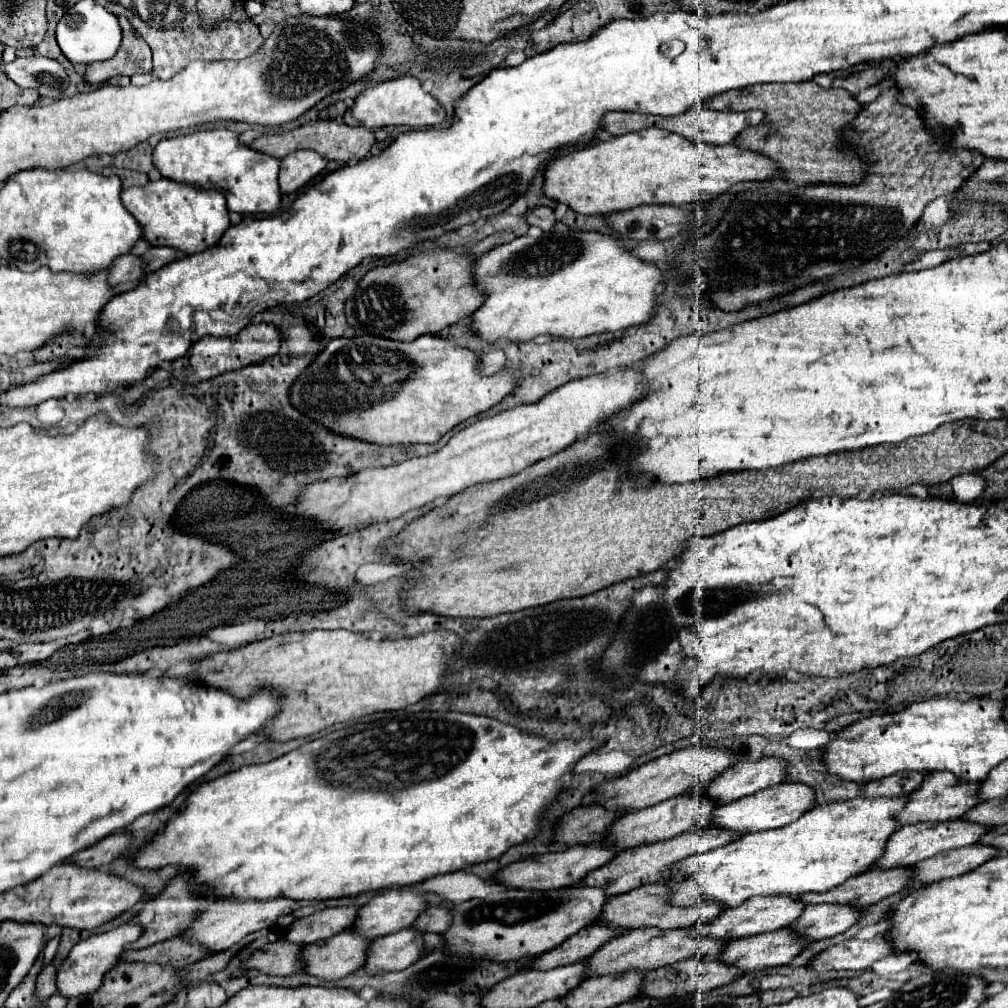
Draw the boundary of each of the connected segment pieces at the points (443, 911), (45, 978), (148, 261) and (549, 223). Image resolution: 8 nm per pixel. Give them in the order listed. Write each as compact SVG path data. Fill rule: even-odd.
M431 906L427 908L419 918L417 922L413 924L413 928L419 928L423 932L447 932L449 926L453 922L453 910L451 908L445 908L445 906Z
M47 964L43 968L43 972L39 974L37 978L37 996L47 1000L51 994L57 992L57 984L55 984L55 974L57 974L57 968L55 964Z
M159 246L159 248L151 248L149 252L143 254L143 260L145 260L145 270L147 272L155 272L167 264L171 264L173 260L177 260L179 252L175 248L169 248L169 246Z
M533 208L527 212L525 218L531 226L539 226L543 232L551 232L557 224L557 218L551 208Z

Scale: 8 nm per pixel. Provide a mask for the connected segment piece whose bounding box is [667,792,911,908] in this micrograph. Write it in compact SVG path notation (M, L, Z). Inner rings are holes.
M907 792L893 798L857 796L845 802L821 804L787 826L745 834L727 846L695 854L679 862L673 878L667 880L673 886L671 904L693 906L701 898L711 898L731 908L753 896L799 896L831 890L867 872L883 856L887 838L903 826L895 814L903 810L909 796Z

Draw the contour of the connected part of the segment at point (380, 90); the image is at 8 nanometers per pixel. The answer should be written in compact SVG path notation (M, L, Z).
M401 76L395 80L387 80L383 84L365 88L357 100L355 106L349 108L343 116L345 124L349 126L363 126L369 130L385 128L385 126L437 126L447 120L445 108L427 92L423 92L421 82L413 76Z

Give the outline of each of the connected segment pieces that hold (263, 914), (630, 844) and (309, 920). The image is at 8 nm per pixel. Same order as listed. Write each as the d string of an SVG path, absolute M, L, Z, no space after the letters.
M271 898L271 900L219 900L207 908L201 910L199 918L195 920L195 924L191 926L191 930L185 930L183 936L187 936L189 940L201 942L205 946L209 946L215 952L223 952L227 948L231 948L233 944L237 944L241 938L245 938L251 932L257 932L261 928L271 928L275 926L275 922L287 914L289 908L293 908L297 904L297 900L291 898Z
M683 794L665 802L659 802L651 808L643 808L643 810L635 810L635 812L627 812L623 818L619 818L611 830L611 836L607 836L607 842L611 842L615 848L635 848L639 844L651 844L651 842L659 842L659 840L669 840L677 834L683 834L691 828L707 828L711 814L715 812L715 808L719 808L721 804L705 798L705 796L695 796L695 794Z
M359 904L323 908L323 910L307 916L307 918L295 920L289 926L289 930L283 934L283 938L293 942L293 944L301 944L301 946L331 938L343 930L349 930L355 924L359 910L361 910Z

